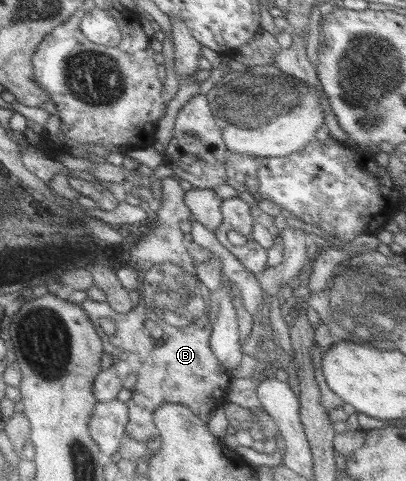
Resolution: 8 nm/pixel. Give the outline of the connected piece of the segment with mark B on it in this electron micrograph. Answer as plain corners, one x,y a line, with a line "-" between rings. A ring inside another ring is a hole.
84,299
79,302
78,306
87,314
87,320
91,322
91,326
96,328
99,339
102,343
102,351
113,358
123,357
131,351
135,355
139,355
139,363
143,365
143,369
137,375
137,381
130,389
131,397
127,401
127,423
124,427
124,435
134,439
135,441
143,442
149,451
156,452
160,446
160,439
152,422
152,415
155,409
160,405
166,403
174,403
182,405
192,411
203,423
207,424
209,415
213,409
221,408
226,402
227,385
231,380
231,375
227,373
226,369
217,361
217,358
212,354
210,345
208,344
208,337
211,331
209,323
205,327
199,325
187,325
183,328
175,328
165,324
156,318
153,313
149,313
143,305
137,304
133,306
133,313
130,311
125,314
112,314
111,320
114,322
116,332
111,335
104,334
99,328
99,318
105,319
108,316
107,310
104,306
92,300

